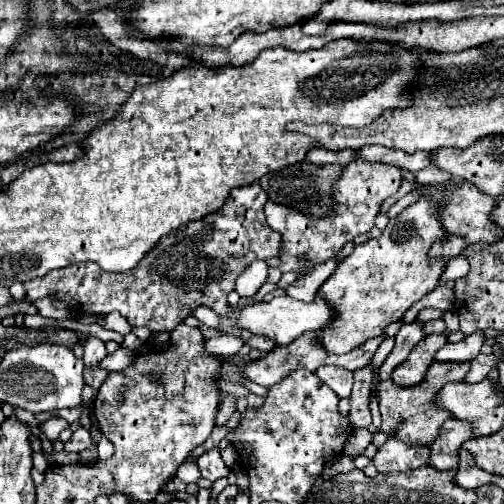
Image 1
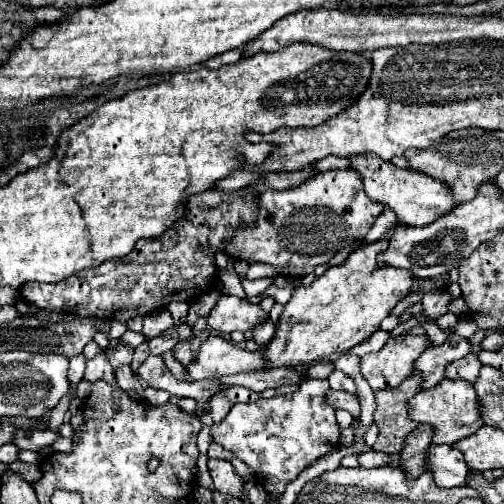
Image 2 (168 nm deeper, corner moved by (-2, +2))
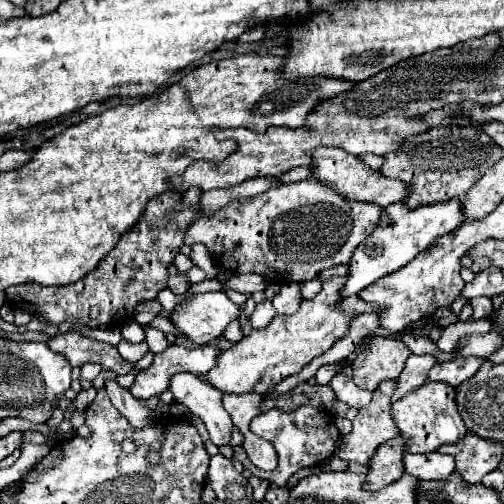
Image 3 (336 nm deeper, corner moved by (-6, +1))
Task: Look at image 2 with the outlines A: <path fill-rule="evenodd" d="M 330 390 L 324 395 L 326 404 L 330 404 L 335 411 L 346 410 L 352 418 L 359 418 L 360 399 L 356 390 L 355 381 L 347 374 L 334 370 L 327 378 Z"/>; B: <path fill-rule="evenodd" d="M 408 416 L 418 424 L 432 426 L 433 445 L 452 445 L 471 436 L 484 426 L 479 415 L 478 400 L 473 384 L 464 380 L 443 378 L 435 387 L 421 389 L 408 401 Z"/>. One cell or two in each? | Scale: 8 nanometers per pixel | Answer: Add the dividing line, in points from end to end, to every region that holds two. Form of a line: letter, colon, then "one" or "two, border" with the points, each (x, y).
A: two, border (330, 389), (343, 389), (357, 397)
B: one

